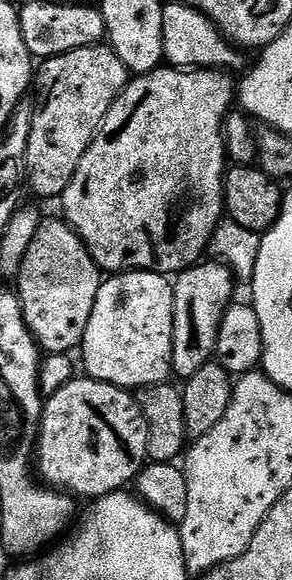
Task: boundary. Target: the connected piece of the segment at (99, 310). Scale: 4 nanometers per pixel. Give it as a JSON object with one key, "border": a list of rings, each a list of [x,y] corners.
{"border":[[[129,270],[104,280],[81,343],[86,377],[132,392],[164,385],[173,374],[174,295],[172,279],[151,270]]]}

